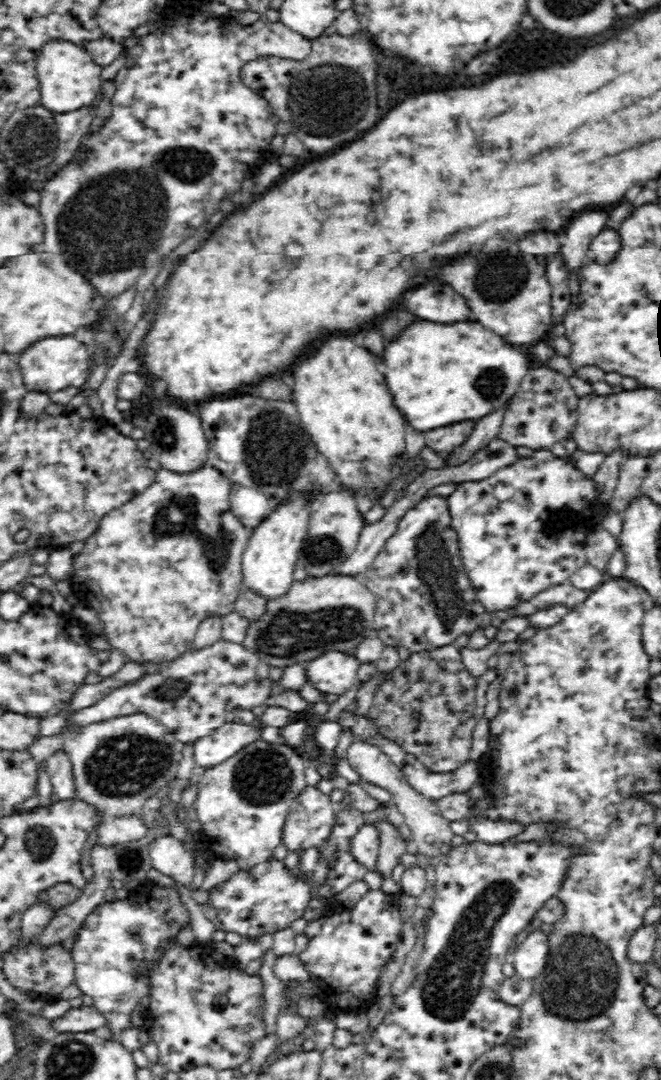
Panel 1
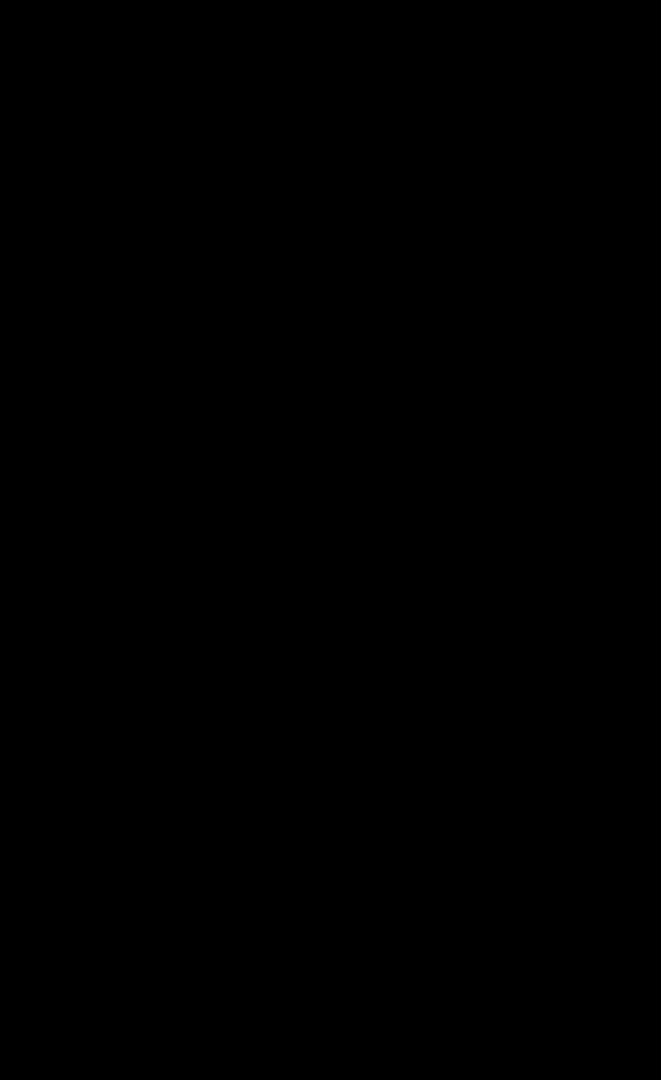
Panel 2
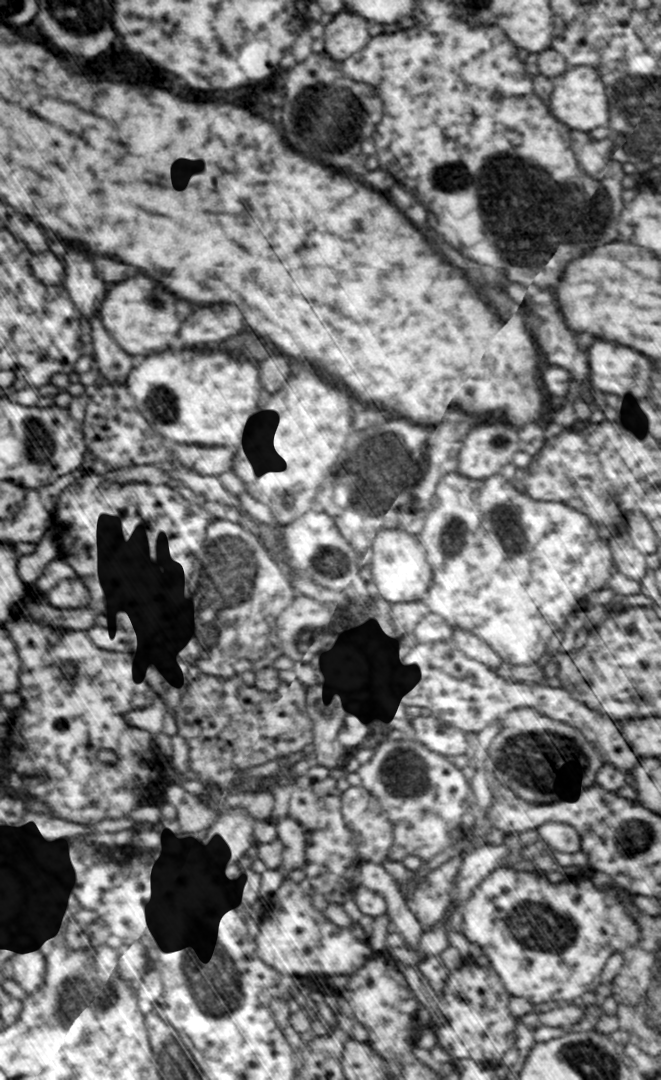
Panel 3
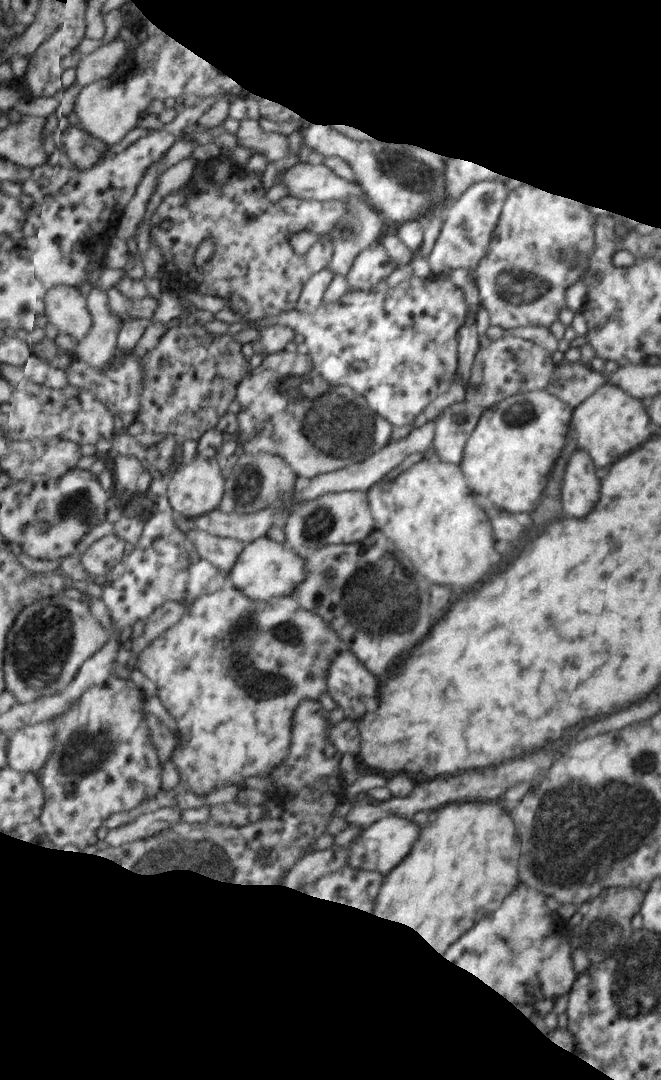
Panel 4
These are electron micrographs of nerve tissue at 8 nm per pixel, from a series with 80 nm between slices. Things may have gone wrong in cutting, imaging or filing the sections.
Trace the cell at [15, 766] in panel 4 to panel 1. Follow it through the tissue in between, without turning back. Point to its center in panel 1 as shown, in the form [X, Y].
[10, 731]

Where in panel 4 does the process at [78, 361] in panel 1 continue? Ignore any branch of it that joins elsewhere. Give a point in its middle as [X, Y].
[380, 846]

